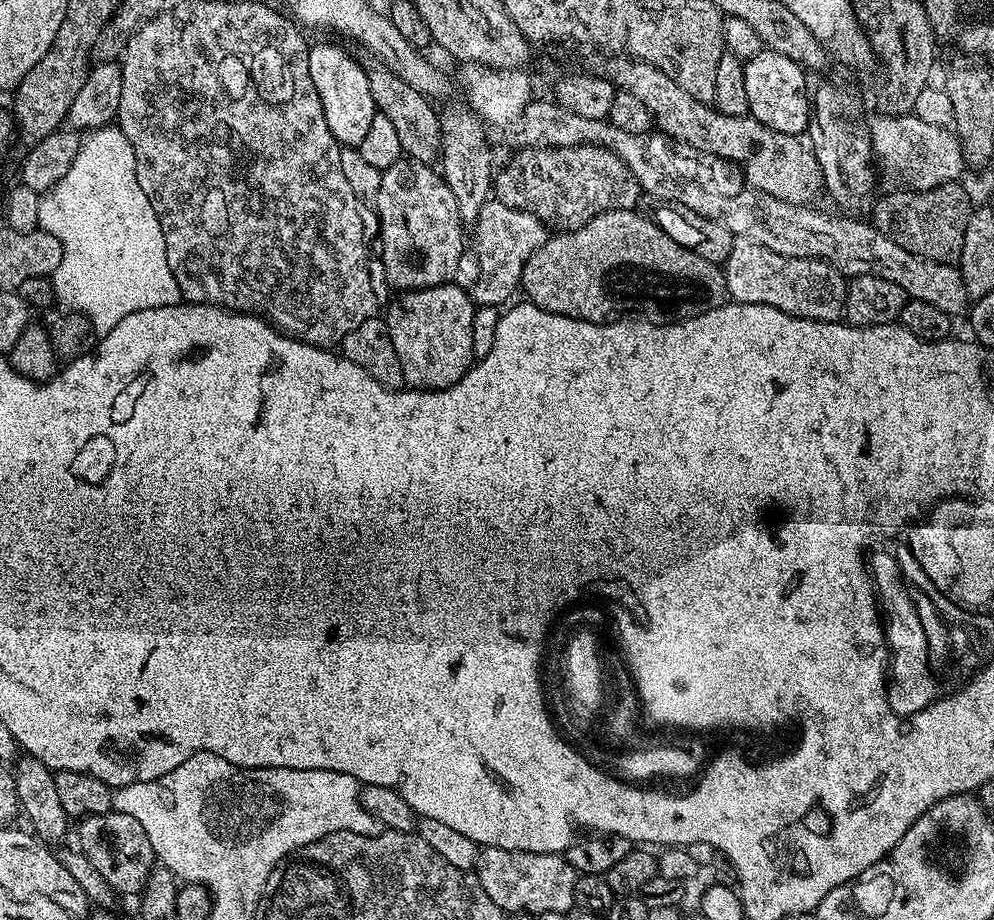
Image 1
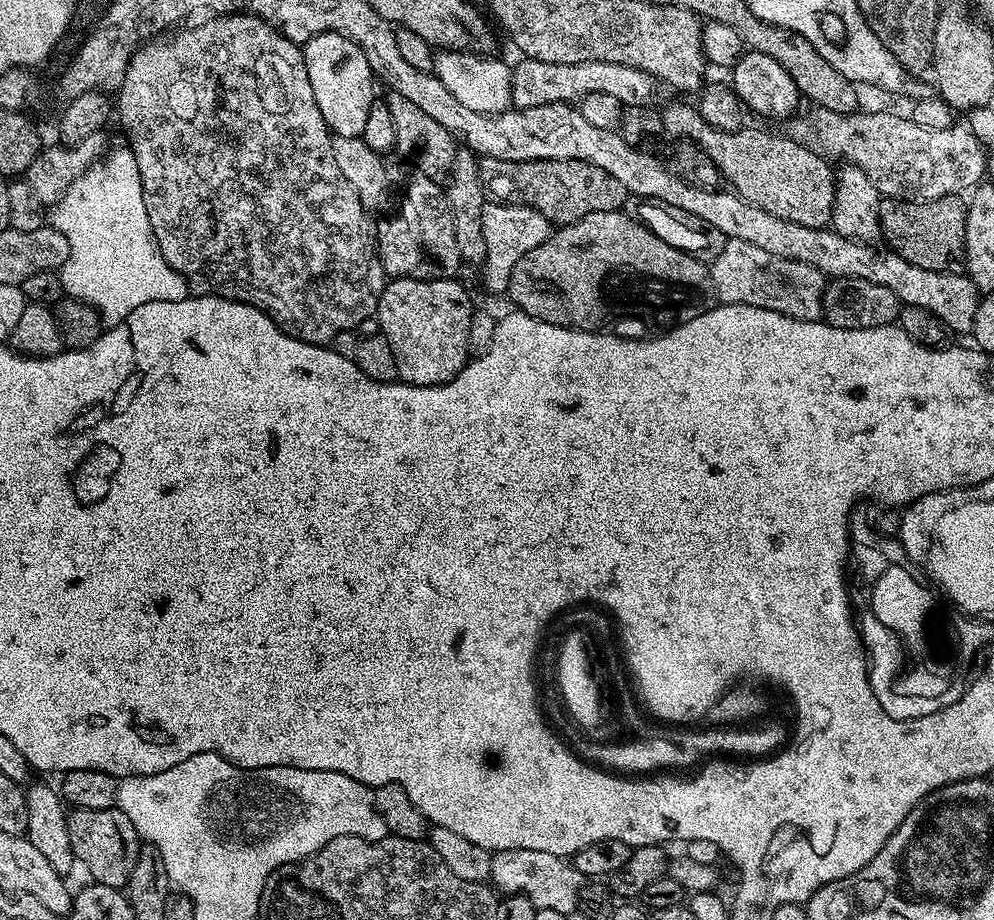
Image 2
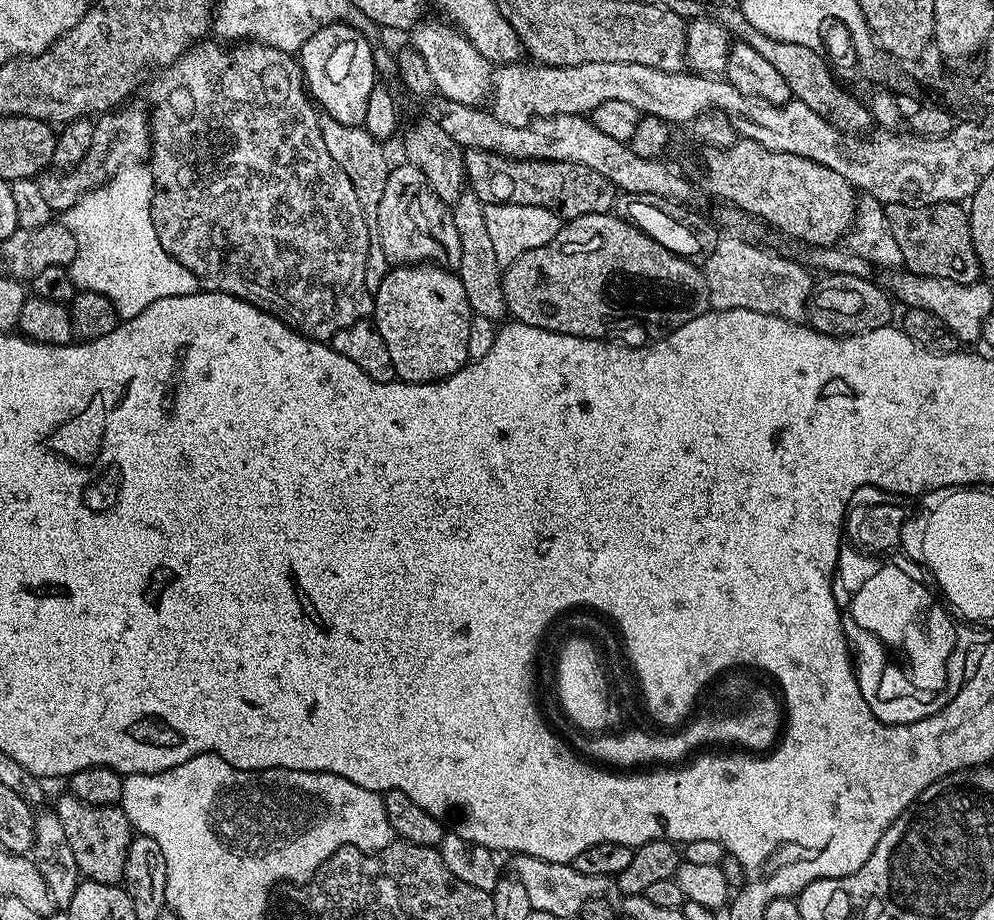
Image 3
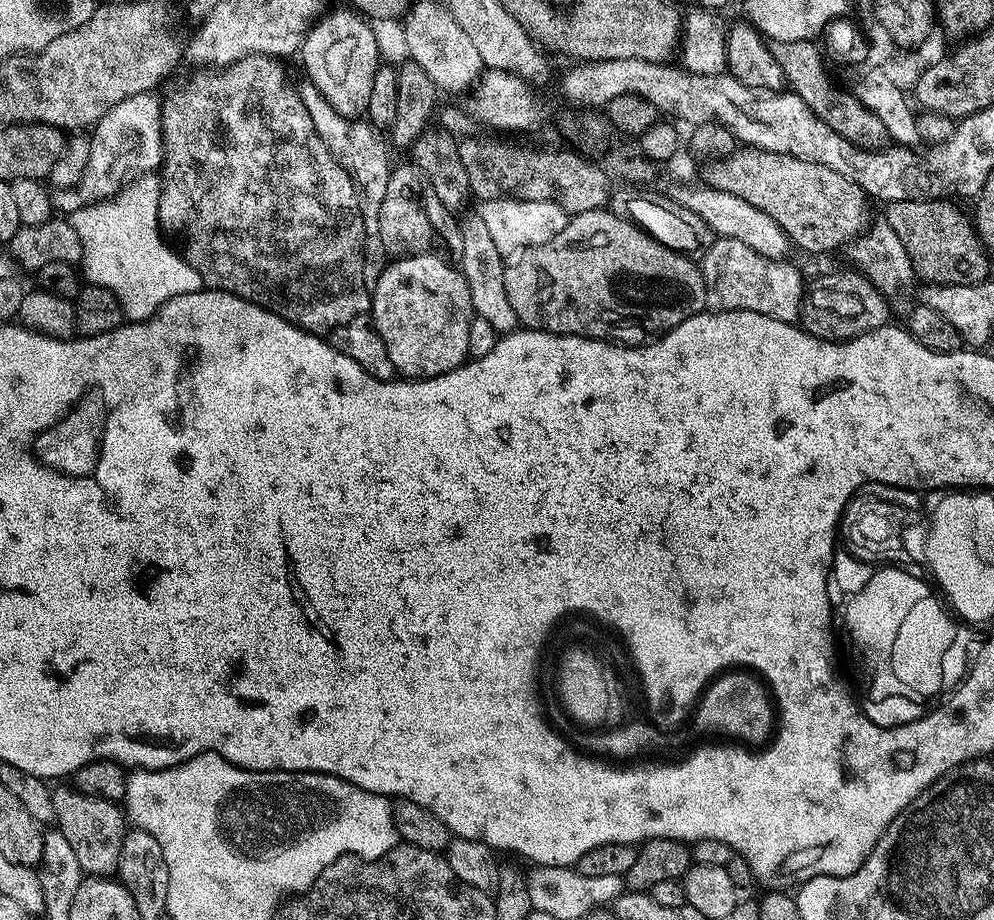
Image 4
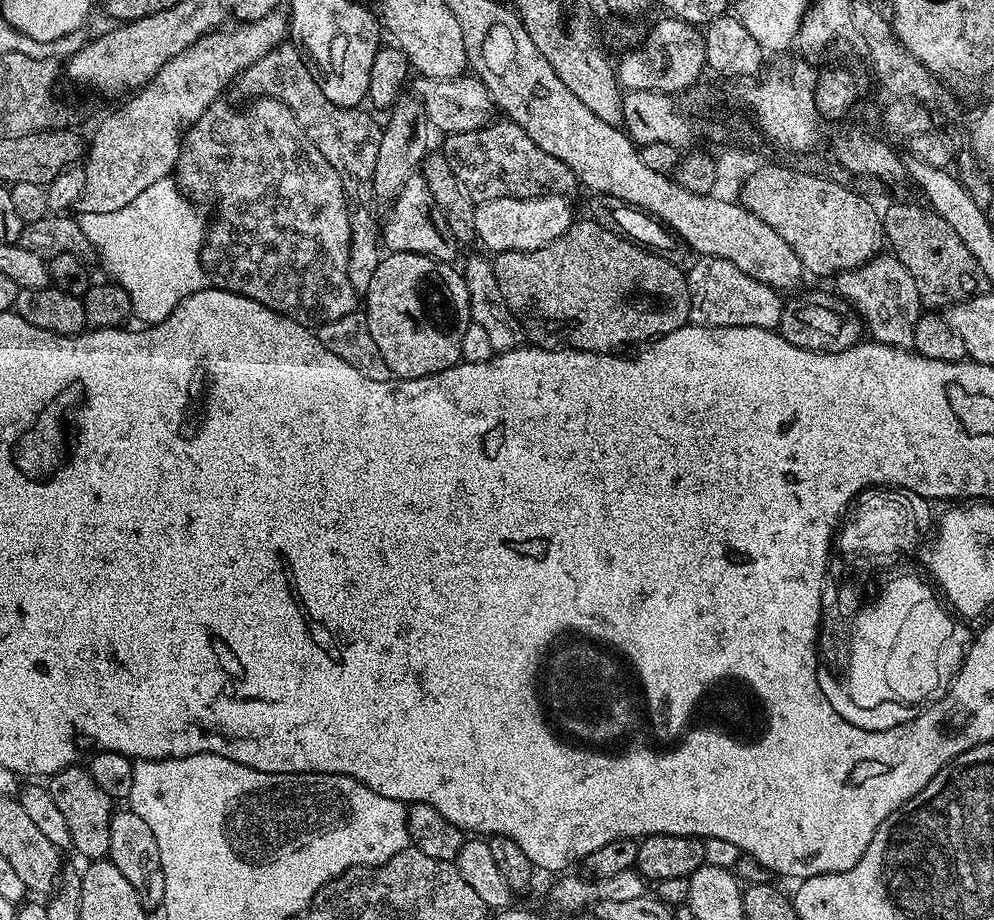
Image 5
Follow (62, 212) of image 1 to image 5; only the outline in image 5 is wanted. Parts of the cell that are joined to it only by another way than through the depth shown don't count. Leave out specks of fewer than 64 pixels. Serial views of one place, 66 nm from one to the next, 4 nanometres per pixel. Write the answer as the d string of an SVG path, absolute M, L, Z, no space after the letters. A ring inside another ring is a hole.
M163 176L158 182L154 182L154 186L146 186L146 190L142 190L142 194L138 194L138 198L134 198L134 202L130 202L130 206L122 206L122 210L114 210L114 214L86 214L79 213L78 219L82 226L82 234L86 234L86 238L90 238L90 242L96 248L99 263L104 263L104 268L109 272L111 279L122 286L122 290L126 290L126 294L130 294L130 302L135 319L143 322L145 325L151 326L162 323L168 315L170 315L178 306L178 302L182 302L182 298L190 298L190 294L194 294L198 290L206 287L206 273L202 262L200 261L200 251L204 249L204 238L206 235L206 220L200 217L200 212L196 208L197 205L182 191L179 184L176 183L172 176Z

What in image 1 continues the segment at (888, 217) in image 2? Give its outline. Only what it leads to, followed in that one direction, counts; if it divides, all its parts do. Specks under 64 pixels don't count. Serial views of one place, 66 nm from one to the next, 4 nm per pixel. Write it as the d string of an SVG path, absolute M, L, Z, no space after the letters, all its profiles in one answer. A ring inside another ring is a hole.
M953 182L931 188L925 192L903 190L888 192L873 203L870 223L886 238L898 242L902 250L933 260L939 264L959 265L962 254L962 238L966 238L966 222L972 217L974 203L963 188L963 183Z

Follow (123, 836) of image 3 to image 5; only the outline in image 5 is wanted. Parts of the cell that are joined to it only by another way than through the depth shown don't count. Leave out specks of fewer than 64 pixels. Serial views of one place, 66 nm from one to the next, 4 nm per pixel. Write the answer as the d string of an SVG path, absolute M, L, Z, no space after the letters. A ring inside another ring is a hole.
M87 767L63 768L61 772L52 775L46 787L50 798L54 798L58 811L66 818L66 826L70 826L74 852L85 856L85 861L88 862L107 857L114 801L106 794L106 790L98 790L98 786L90 778Z

